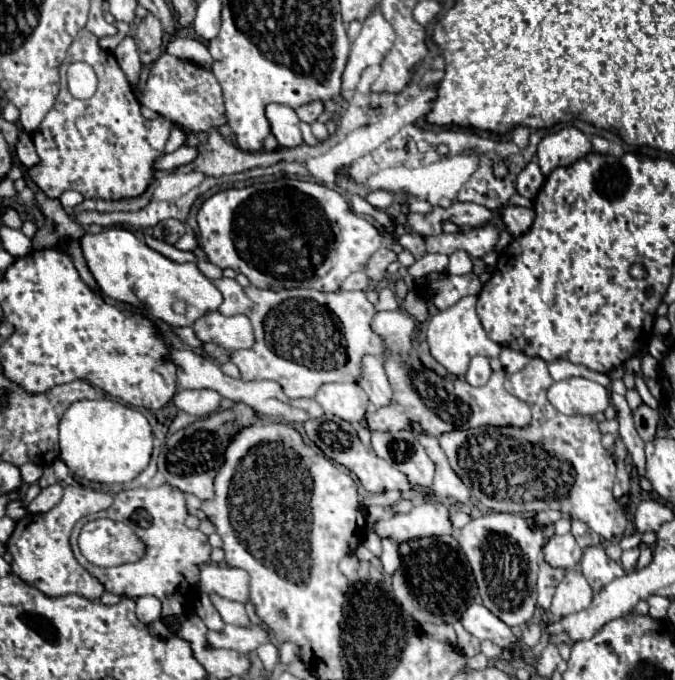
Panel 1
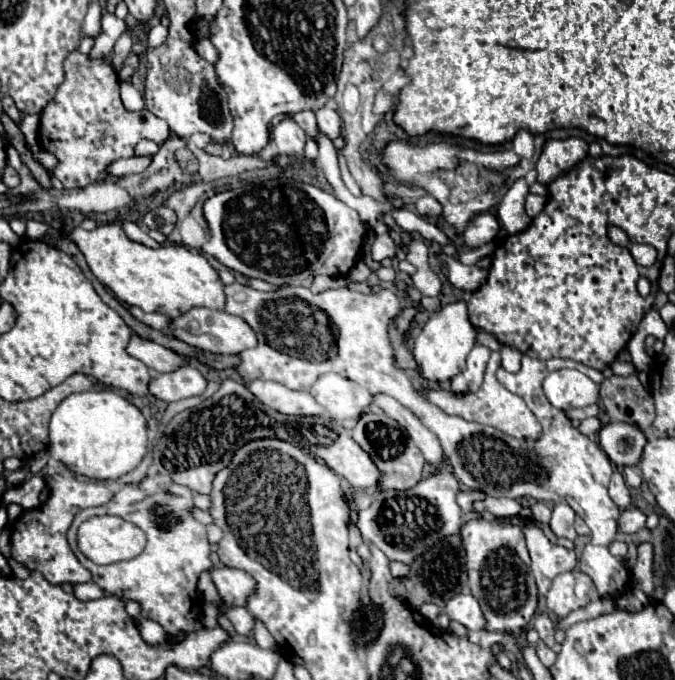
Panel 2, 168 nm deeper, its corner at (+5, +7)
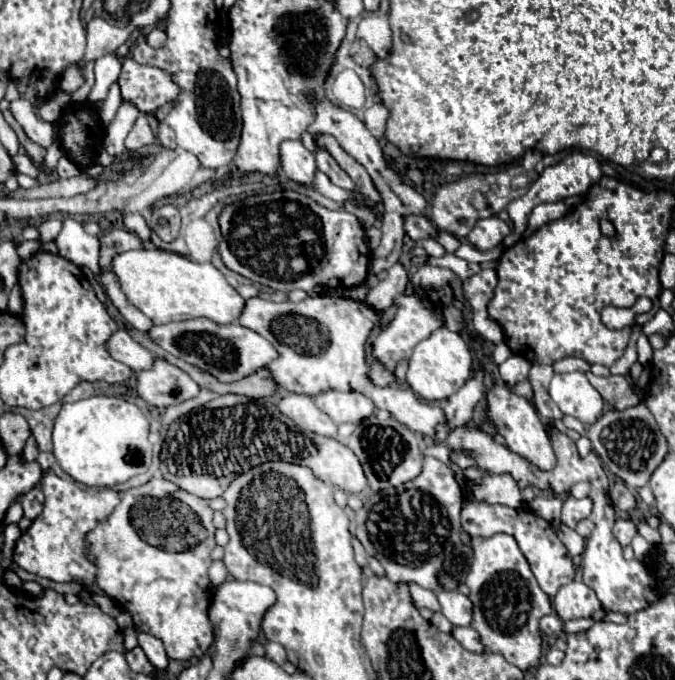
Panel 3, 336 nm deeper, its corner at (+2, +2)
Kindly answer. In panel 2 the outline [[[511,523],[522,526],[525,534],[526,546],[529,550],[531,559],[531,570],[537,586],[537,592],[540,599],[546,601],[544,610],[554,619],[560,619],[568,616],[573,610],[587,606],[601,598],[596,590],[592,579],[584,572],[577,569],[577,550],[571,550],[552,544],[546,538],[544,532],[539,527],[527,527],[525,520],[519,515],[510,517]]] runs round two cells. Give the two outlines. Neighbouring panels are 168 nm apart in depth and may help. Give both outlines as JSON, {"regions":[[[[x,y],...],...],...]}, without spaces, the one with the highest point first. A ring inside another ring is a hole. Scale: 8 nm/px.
{"regions":[[[[519,515],[510,517],[511,523],[522,526],[531,559],[531,570],[540,599],[544,599],[558,576],[577,567],[577,550],[552,544],[539,527],[527,527]]],[[[575,568],[554,578],[550,590],[546,593],[544,610],[554,619],[568,616],[573,610],[587,606],[601,598],[592,579]]]]}

